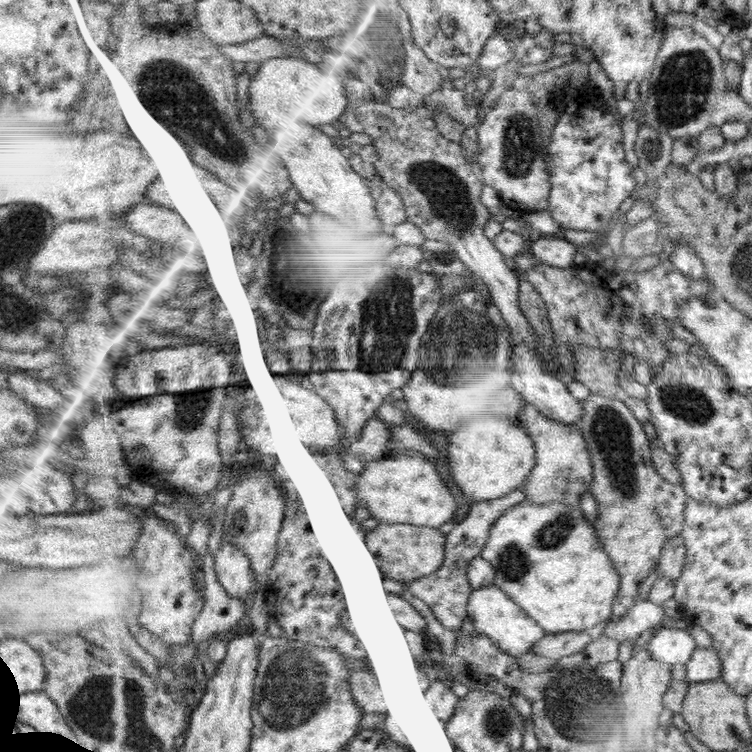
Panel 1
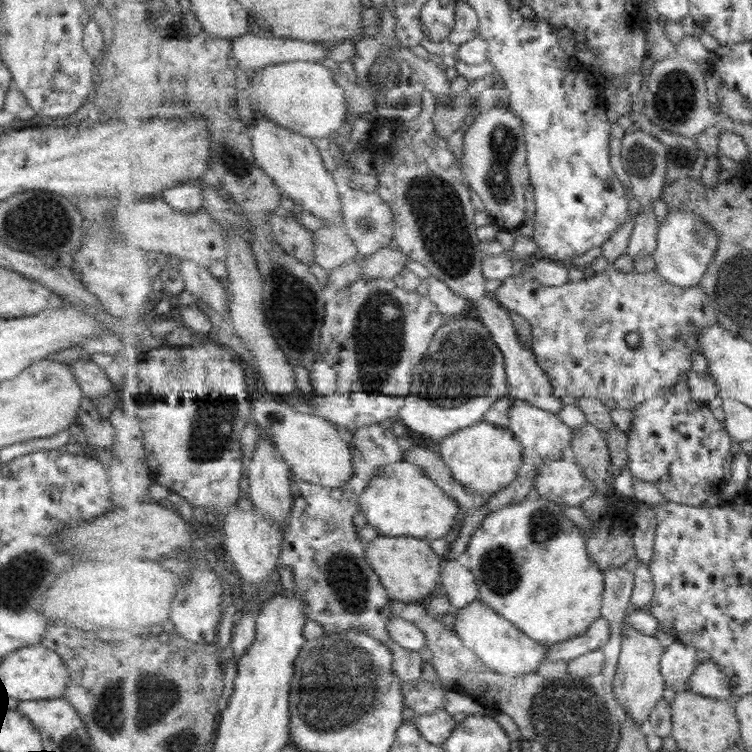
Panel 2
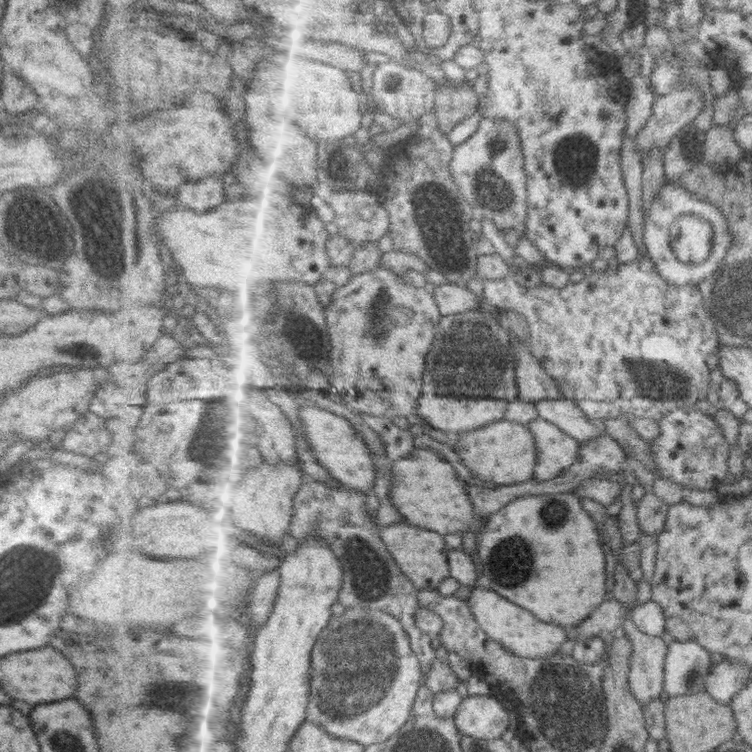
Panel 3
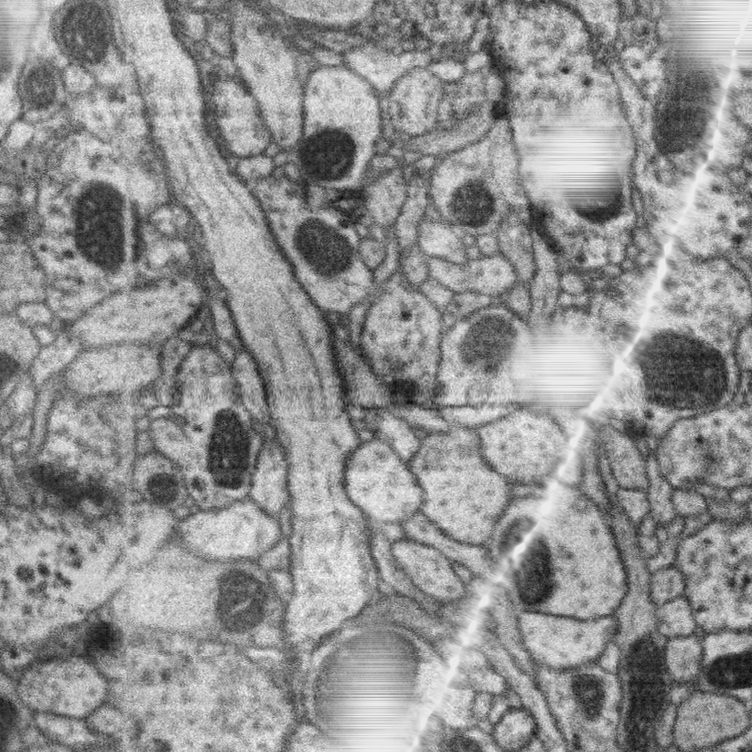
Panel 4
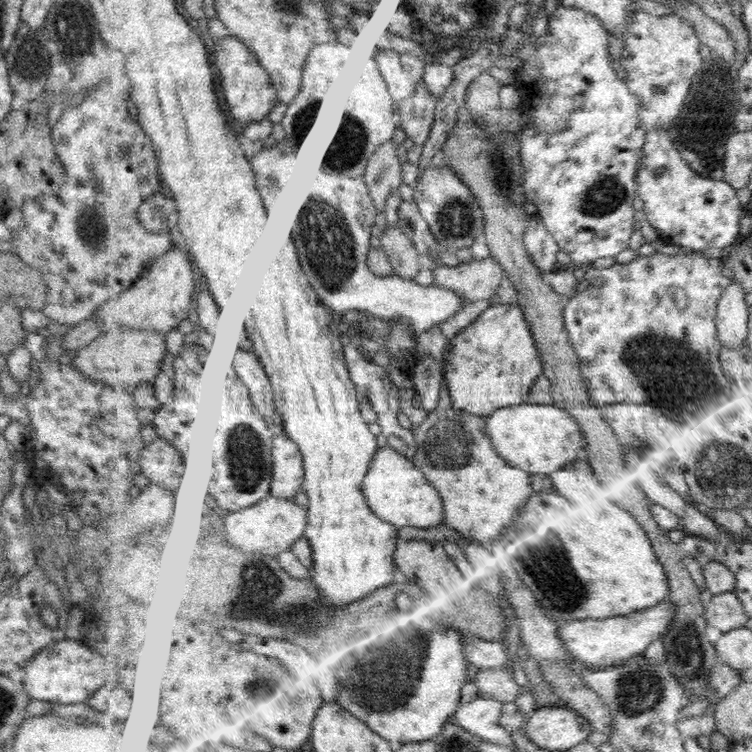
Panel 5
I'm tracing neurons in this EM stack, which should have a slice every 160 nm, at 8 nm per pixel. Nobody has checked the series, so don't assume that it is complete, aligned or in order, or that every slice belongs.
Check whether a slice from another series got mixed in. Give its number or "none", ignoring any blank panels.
none

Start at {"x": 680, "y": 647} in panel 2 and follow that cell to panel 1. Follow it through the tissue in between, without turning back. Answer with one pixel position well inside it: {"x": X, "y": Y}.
{"x": 673, "y": 645}

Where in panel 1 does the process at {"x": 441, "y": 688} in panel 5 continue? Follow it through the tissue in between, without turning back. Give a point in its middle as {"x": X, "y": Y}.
{"x": 301, "y": 711}

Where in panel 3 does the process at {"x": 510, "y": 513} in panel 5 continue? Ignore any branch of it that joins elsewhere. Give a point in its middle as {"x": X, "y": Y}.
{"x": 430, "y": 496}

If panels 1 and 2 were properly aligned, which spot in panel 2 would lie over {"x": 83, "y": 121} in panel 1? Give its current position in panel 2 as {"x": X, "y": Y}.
{"x": 92, "y": 114}

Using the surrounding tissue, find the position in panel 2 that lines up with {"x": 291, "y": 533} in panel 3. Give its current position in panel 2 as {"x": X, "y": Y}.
{"x": 285, "y": 548}

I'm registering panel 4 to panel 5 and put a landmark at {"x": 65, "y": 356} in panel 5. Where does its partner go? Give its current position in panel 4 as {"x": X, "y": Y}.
{"x": 77, "y": 360}

